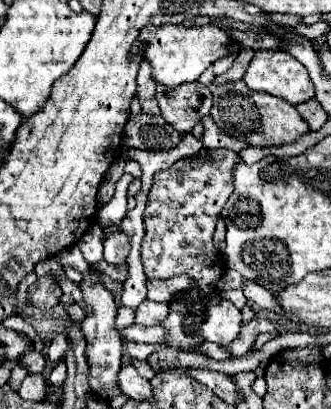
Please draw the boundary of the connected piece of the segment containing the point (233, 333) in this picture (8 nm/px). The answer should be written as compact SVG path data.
M210 298L210 302L206 302L206 314L202 314L202 318L206 320L198 324L198 336L208 342L228 346L240 334L242 316L230 300Z

